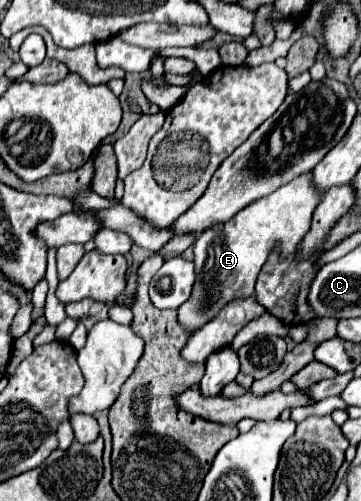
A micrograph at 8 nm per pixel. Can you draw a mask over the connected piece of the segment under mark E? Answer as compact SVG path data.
M309 171L291 179L285 187L273 191L273 195L257 199L257 203L245 207L245 211L239 211L227 223L203 231L193 245L197 281L189 301L179 307L179 323L189 331L195 331L211 321L231 299L253 295L257 275L275 243L279 243L285 253L293 253L309 231L311 217L319 201L321 189L313 183L313 173Z

